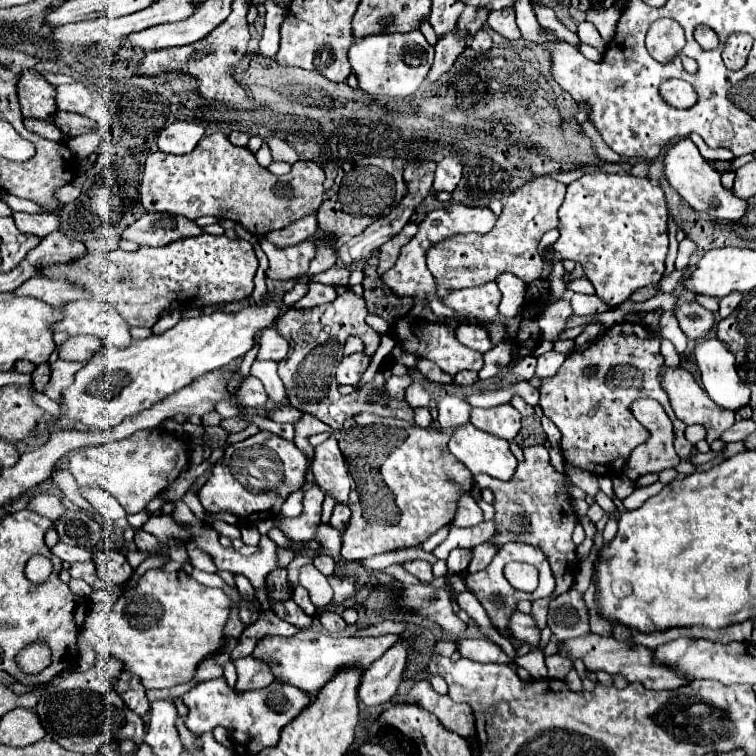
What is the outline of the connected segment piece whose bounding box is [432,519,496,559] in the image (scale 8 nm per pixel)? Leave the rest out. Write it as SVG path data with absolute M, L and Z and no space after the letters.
M494 519L490 521L482 521L480 525L476 527L468 527L468 529L460 529L456 525L450 525L450 531L448 531L448 537L446 541L442 541L434 551L432 555L436 559L446 559L448 553L456 547L466 547L466 549L474 549L476 545L484 543L484 541L490 541L496 533L496 523Z

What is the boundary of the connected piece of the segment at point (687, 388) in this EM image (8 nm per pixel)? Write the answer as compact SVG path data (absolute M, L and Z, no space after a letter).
M664 367L662 369L662 387L664 391L668 393L670 397L670 403L672 403L672 409L676 413L676 417L686 423L686 425L694 425L694 423L700 423L704 425L706 429L706 443L710 445L712 441L716 441L720 437L720 433L724 433L726 429L730 429L734 425L734 415L732 411L726 411L726 409L720 409L712 403L712 399L708 397L708 393L704 393L704 389L694 381L692 373L686 371L686 369L670 369L670 367Z

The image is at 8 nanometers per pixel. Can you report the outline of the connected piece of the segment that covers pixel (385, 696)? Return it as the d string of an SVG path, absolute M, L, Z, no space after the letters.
M408 641L396 643L384 657L374 661L372 669L368 669L362 675L362 681L358 685L358 699L372 707L372 705L382 705L396 695L396 689L402 679L402 671L406 665L406 655L410 651Z

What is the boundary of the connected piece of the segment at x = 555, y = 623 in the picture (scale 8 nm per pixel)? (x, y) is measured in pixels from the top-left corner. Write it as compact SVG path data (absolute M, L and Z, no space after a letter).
M570 589L568 593L552 599L548 611L548 627L560 641L588 635L590 625L582 593Z

